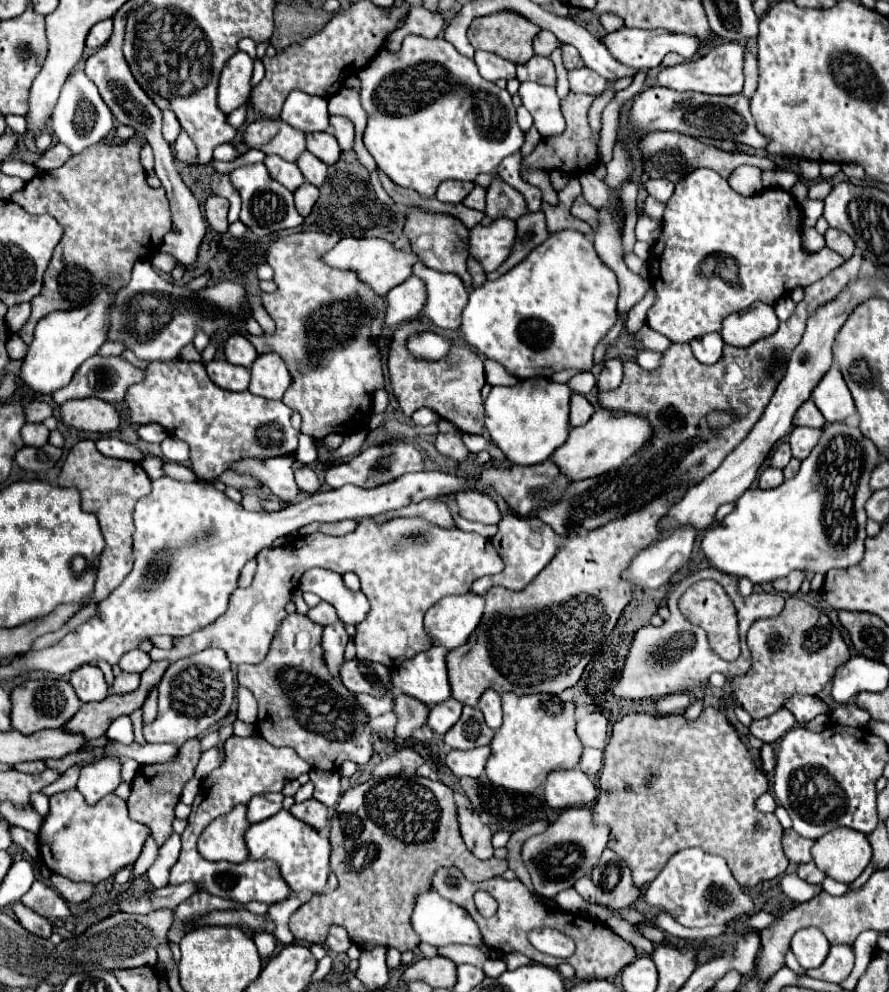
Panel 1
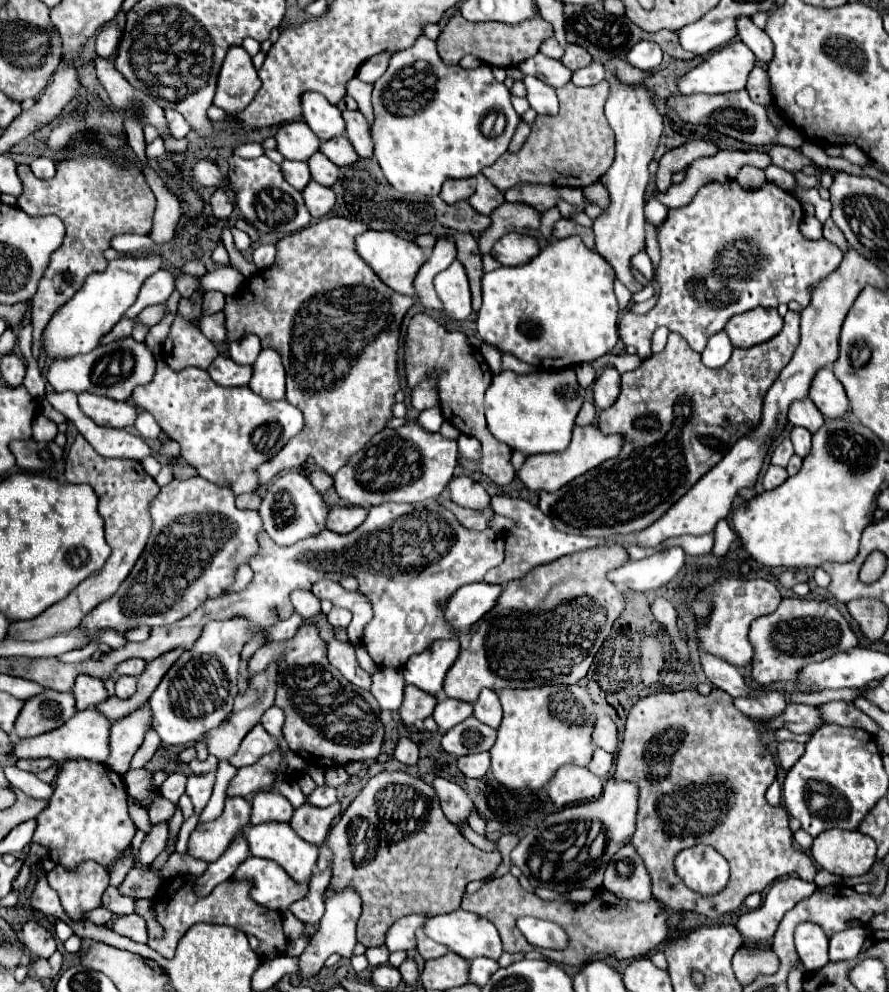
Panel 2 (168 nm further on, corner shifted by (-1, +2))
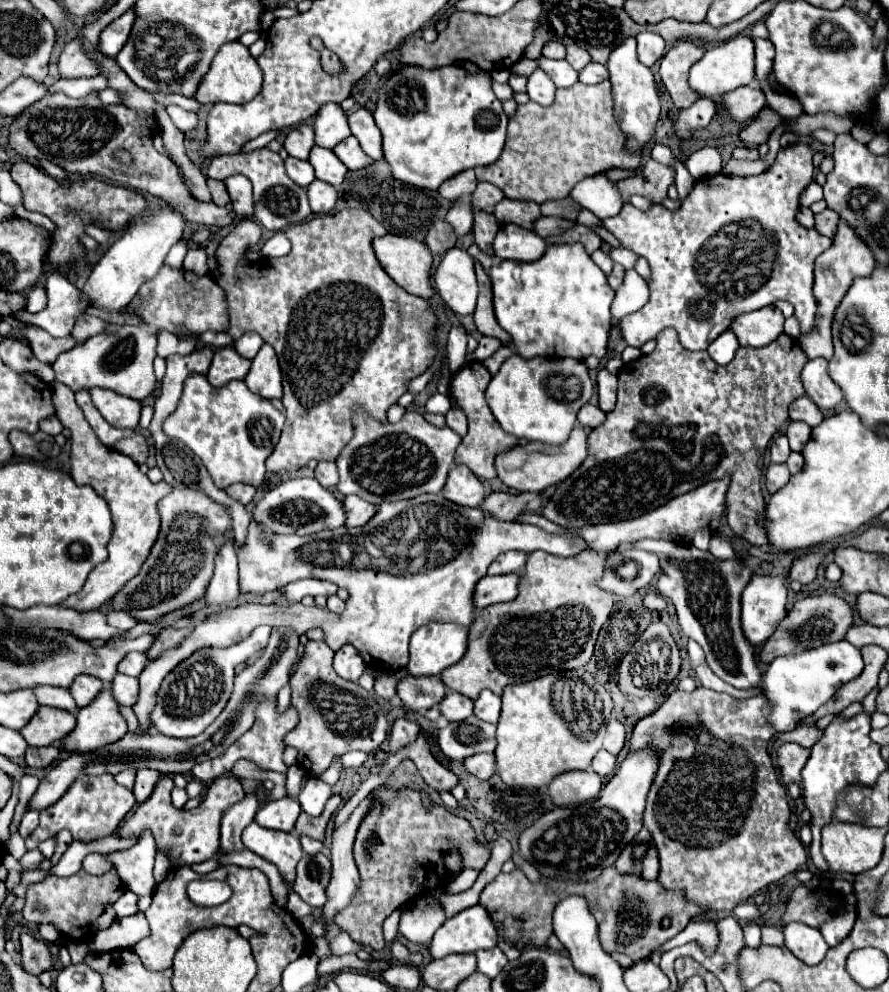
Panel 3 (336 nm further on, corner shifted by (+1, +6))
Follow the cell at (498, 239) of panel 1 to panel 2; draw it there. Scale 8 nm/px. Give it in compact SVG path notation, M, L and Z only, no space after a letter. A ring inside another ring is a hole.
M506 233L492 247L492 257L502 265L522 265L540 253L540 243L534 237L522 237L520 233Z

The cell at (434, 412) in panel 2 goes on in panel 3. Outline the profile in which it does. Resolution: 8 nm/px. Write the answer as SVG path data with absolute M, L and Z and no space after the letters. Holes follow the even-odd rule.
M434 393L428 401L426 401L426 411L428 413L440 413L446 415L450 411L450 397L442 395L442 393Z

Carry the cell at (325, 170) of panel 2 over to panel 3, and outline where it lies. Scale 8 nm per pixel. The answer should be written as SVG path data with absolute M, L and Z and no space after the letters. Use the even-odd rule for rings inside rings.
M314 147L308 159L316 171L316 177L320 181L326 181L334 187L338 187L344 181L346 175L346 165L332 153L332 149L324 149L324 147Z

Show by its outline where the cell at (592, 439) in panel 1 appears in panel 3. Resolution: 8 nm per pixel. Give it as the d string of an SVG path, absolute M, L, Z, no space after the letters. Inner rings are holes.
M574 427L570 439L562 447L548 447L542 443L526 443L516 445L506 453L496 455L496 471L504 485L518 489L518 491L534 491L540 493L552 485L558 485L568 475L572 475L588 455L588 435L584 427Z

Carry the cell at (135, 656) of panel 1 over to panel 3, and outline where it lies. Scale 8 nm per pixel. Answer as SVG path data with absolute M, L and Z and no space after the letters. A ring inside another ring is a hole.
M128 653L120 663L118 663L118 673L124 673L124 675L132 675L132 677L138 677L142 673L142 669L146 667L148 659L146 659L146 653Z

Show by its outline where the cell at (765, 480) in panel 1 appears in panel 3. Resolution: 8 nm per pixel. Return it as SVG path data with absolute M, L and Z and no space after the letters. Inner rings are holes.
M772 463L766 471L766 489L770 493L776 493L780 487L784 487L790 479L790 473L788 473L788 467L786 465L778 465L778 463Z

